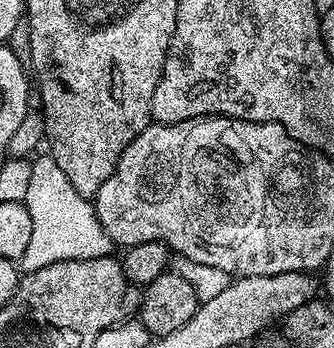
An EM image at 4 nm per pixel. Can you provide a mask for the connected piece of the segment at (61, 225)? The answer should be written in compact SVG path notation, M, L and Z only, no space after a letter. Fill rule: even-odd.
M50 153L37 154L31 160L30 185L26 188L23 205L30 213L30 242L26 244L26 253L18 260L21 272L27 273L46 269L58 261L86 261L94 257L112 255L114 244L112 238L102 229L96 216L93 200L78 193L66 173L62 173L58 161Z

